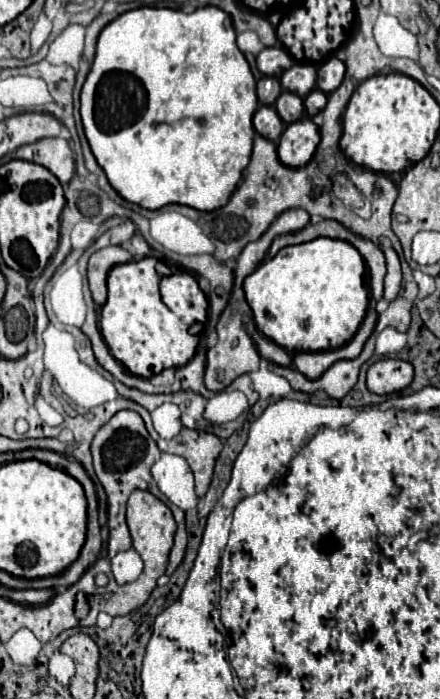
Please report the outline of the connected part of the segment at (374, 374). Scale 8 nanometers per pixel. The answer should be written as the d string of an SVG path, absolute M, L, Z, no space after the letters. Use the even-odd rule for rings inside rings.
M382 359L370 365L366 375L366 385L376 395L388 395L402 391L412 383L412 365L400 359Z

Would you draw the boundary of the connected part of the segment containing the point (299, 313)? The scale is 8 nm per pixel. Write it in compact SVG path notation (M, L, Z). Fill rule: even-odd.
M318 237L308 243L284 247L274 259L264 261L248 279L244 279L244 293L256 327L268 335L272 343L280 343L280 347L290 353L328 351L346 345L358 331L368 309L368 275L362 255L350 243Z

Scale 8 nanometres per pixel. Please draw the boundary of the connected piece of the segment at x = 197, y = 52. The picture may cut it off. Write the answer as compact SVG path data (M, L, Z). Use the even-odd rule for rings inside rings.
M140 7L128 13L122 13L116 17L112 23L108 23L100 37L98 37L98 49L96 57L92 63L92 69L84 81L82 93L82 125L84 125L84 135L90 143L90 149L98 161L98 165L104 169L110 185L118 191L120 197L124 197L130 203L136 203L144 209L162 209L164 205L178 203L178 205L188 205L198 211L214 211L224 207L228 203L232 191L236 189L242 171L246 169L252 153L252 139L254 139L254 129L252 129L252 115L258 109L258 99L256 99L256 83L250 71L248 61L244 59L242 51L236 45L236 33L232 27L232 19L228 13L224 13L218 7L202 7L192 13L184 11L174 11L174 9L154 9L154 7Z

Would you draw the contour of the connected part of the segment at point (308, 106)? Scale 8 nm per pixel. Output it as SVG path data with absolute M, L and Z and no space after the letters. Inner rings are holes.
M314 89L312 93L308 93L304 97L304 109L306 109L306 115L308 117L318 115L324 107L326 107L326 95L320 89Z

